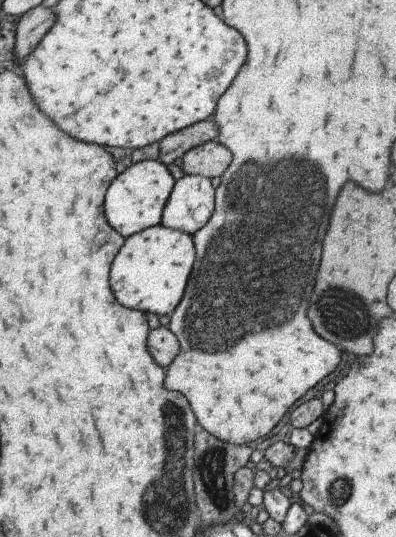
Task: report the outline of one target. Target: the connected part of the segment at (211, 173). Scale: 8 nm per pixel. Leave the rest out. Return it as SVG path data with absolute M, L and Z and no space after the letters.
M213 140L190 148L181 160L180 169L184 175L199 175L210 180L223 174L231 162L231 152Z

